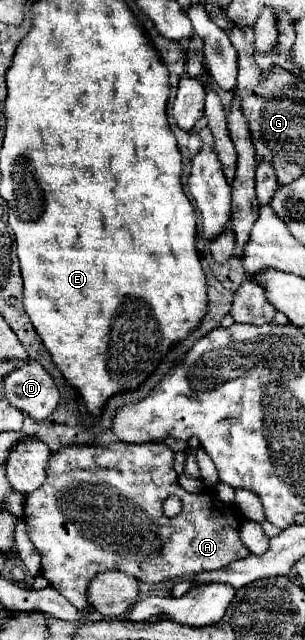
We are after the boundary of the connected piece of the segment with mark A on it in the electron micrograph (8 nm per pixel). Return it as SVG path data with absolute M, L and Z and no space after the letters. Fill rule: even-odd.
M112 443L106 447L70 445L52 453L46 483L26 495L24 521L34 547L42 555L42 577L58 589L78 611L90 609L86 597L90 581L98 573L122 571L142 583L164 583L176 577L196 575L200 571L216 571L228 563L248 557L250 551L240 539L242 517L228 503L220 503L216 493L188 493L178 485L174 471L174 453L164 443L126 445ZM168 495L182 499L182 511L176 517L166 517L162 501Z

